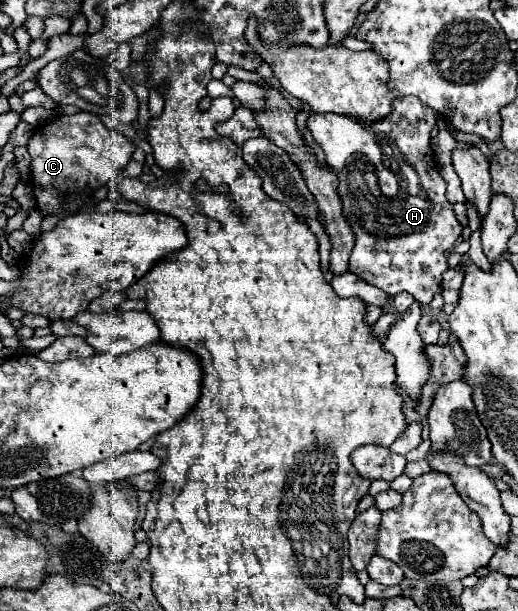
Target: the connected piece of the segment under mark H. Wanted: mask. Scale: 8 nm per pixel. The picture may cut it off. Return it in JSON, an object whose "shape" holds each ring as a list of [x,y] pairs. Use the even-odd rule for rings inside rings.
{"shape":[[[411,96],[397,98],[393,102],[391,114],[385,120],[375,120],[373,124],[361,124],[361,120],[353,120],[351,116],[337,116],[335,112],[313,112],[307,118],[307,130],[311,132],[313,140],[323,148],[327,166],[339,178],[339,196],[345,220],[349,220],[351,228],[357,228],[353,252],[349,258],[349,272],[361,276],[361,280],[369,284],[375,284],[389,296],[409,292],[423,306],[427,306],[431,298],[439,292],[441,276],[449,268],[445,252],[455,244],[455,240],[463,232],[463,226],[455,218],[453,204],[445,196],[447,182],[435,168],[431,148],[431,130],[435,128],[437,112],[433,112],[433,108],[421,104],[421,100]],[[403,164],[409,164],[419,176],[419,188],[415,194],[409,194],[407,190]]]}

